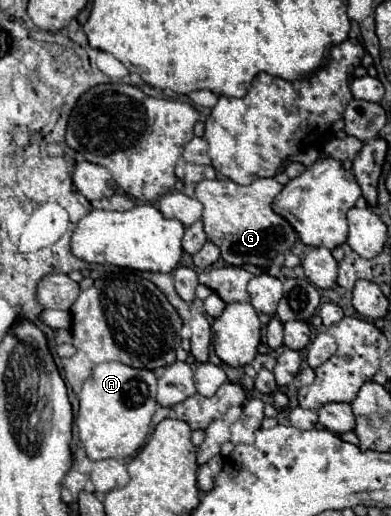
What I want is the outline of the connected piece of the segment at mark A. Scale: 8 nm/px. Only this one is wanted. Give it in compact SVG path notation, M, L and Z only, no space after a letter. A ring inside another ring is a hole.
M103 362L93 368L79 392L79 412L73 420L91 460L125 460L145 444L149 422L157 406L155 390L157 376L151 370L131 368L121 362Z

